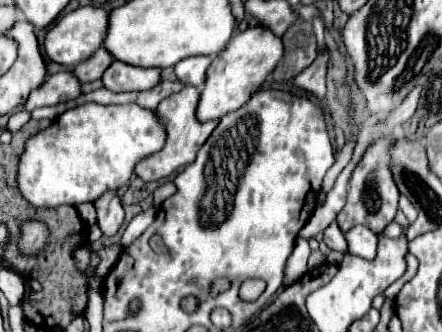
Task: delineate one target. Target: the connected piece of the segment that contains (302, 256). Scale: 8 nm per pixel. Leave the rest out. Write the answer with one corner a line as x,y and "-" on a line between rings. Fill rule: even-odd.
299,240
287,260
287,266
285,266
285,278
283,278
283,284
291,284
295,282
299,276
303,276
307,272
307,260
309,260
309,254
311,254
311,248
307,244
307,240

